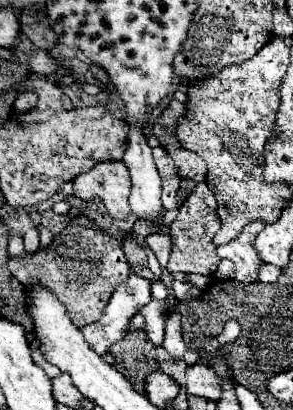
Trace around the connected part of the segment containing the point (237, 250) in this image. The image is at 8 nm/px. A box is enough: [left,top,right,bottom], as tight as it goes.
[218,221,264,283]

